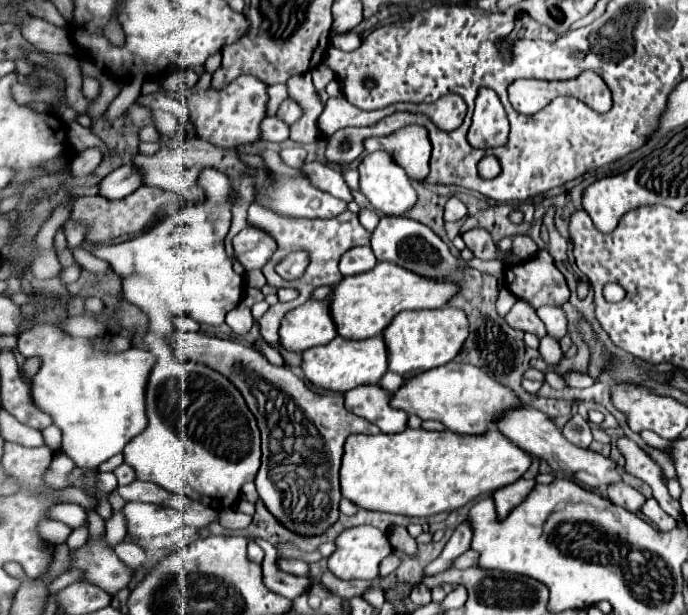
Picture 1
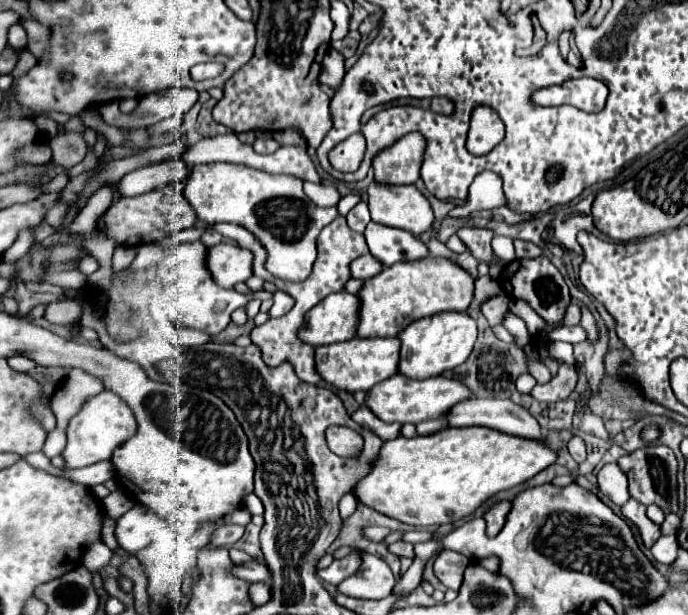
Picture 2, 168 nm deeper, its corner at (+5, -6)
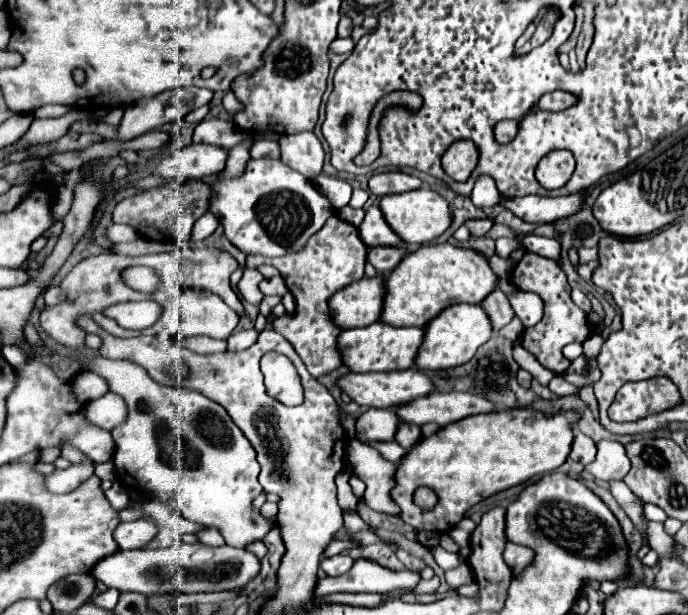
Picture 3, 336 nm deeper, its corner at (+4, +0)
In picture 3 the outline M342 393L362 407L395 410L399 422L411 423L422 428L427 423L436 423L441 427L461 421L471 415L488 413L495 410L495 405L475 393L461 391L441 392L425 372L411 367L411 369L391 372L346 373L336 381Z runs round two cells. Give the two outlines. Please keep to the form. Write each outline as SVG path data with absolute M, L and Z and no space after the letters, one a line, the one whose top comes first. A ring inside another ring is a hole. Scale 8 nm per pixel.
M411 367L411 369L391 372L346 373L336 381L342 393L362 407L395 410L397 406L410 403L411 400L424 397L435 391L436 386L425 375L425 372Z
M436 388L424 397L397 406L395 413L399 422L422 428L433 422L447 427L455 421L495 409L495 405L484 396L461 391L441 392L440 388Z

